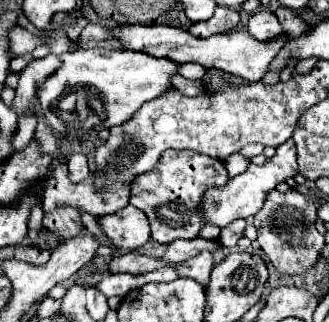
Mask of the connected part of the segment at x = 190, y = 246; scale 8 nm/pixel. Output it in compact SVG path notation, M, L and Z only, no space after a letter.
M197 237L197 239L191 239L191 241L173 241L167 245L167 251L163 255L163 259L171 261L171 263L181 263L181 261L187 261L195 255L199 255L201 251L217 251L221 249L221 243L219 241L213 241L213 239L203 239L203 237Z

